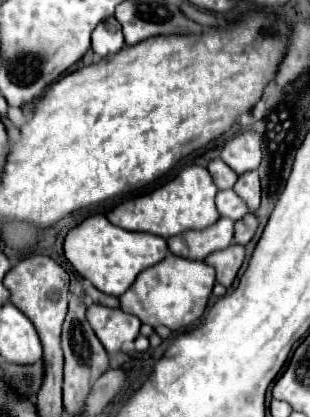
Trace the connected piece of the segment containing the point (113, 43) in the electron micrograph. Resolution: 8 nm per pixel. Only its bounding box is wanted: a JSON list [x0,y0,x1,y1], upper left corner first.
[92,16,124,58]

